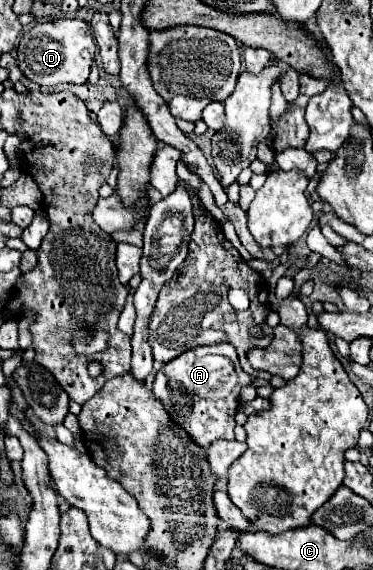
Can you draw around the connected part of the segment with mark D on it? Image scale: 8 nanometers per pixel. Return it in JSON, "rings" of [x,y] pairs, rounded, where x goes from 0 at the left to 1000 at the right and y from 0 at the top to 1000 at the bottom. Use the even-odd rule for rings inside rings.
{"rings":[[[153,33],[126,40],[94,40],[56,58],[46,82],[46,114],[72,139],[105,149],[158,146],[233,146],[244,111],[255,104],[260,79],[244,65],[239,44],[217,33]]]}

